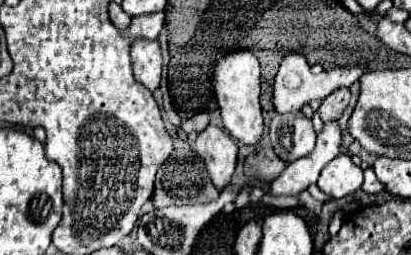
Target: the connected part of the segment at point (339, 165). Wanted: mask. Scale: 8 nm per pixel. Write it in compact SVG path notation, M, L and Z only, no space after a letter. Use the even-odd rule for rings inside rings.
M340 154L336 156L336 160L326 164L318 178L318 186L332 200L340 200L356 192L362 186L362 180L364 180L362 168L356 166L346 154Z

